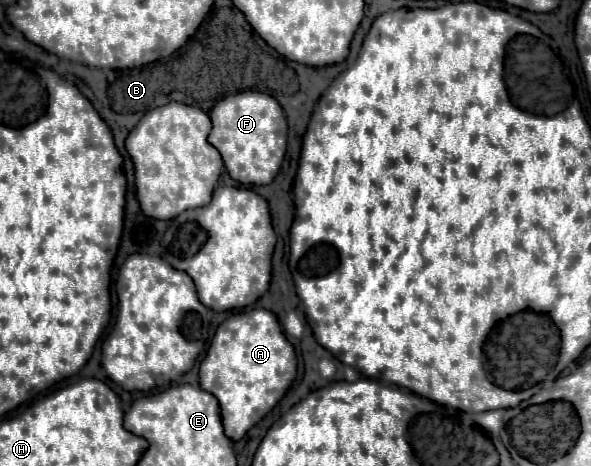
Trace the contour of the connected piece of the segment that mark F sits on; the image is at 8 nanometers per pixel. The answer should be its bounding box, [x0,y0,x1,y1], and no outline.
[208,90,288,184]

